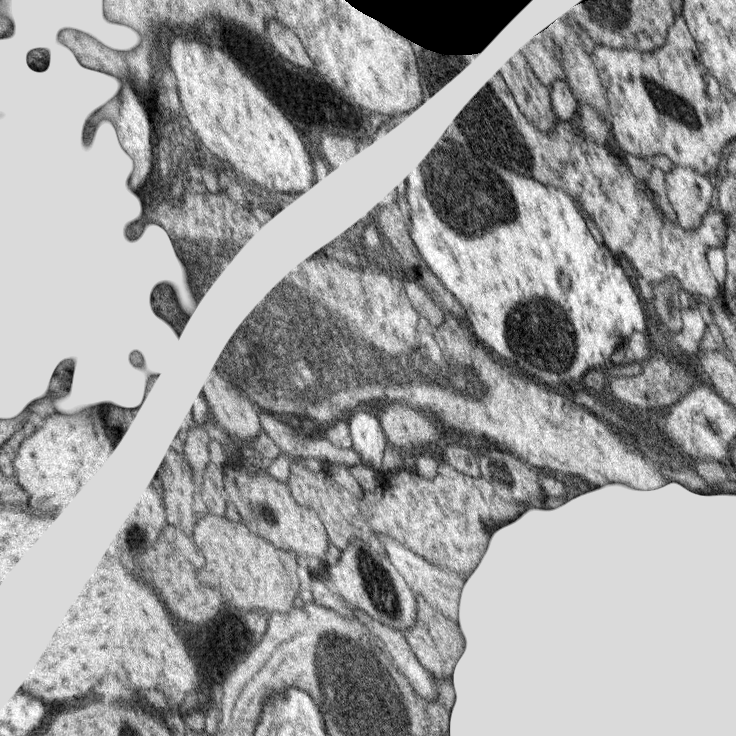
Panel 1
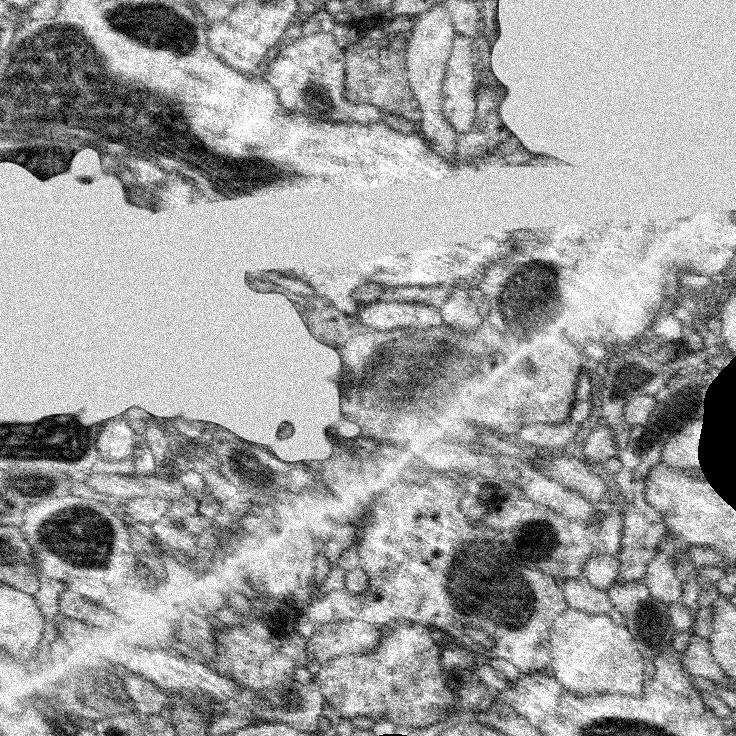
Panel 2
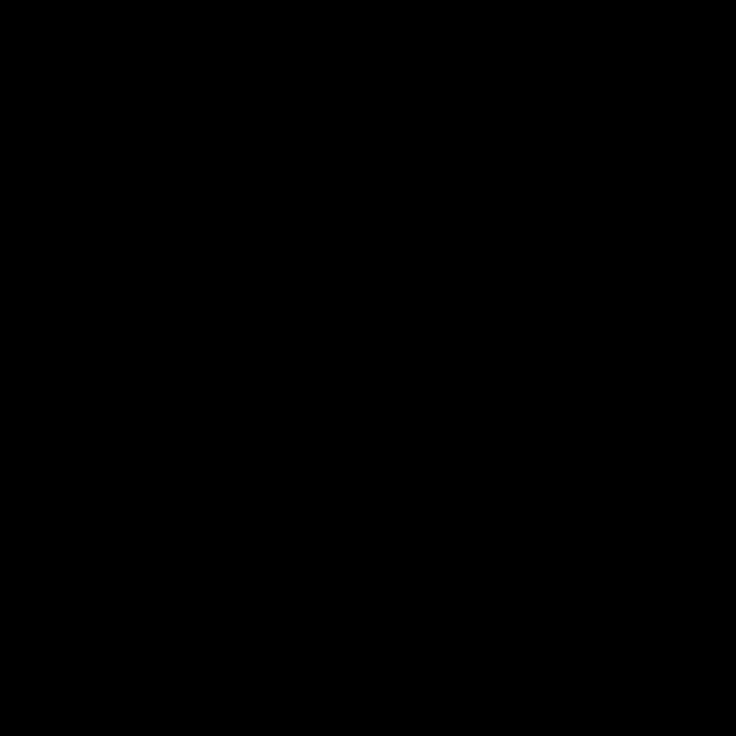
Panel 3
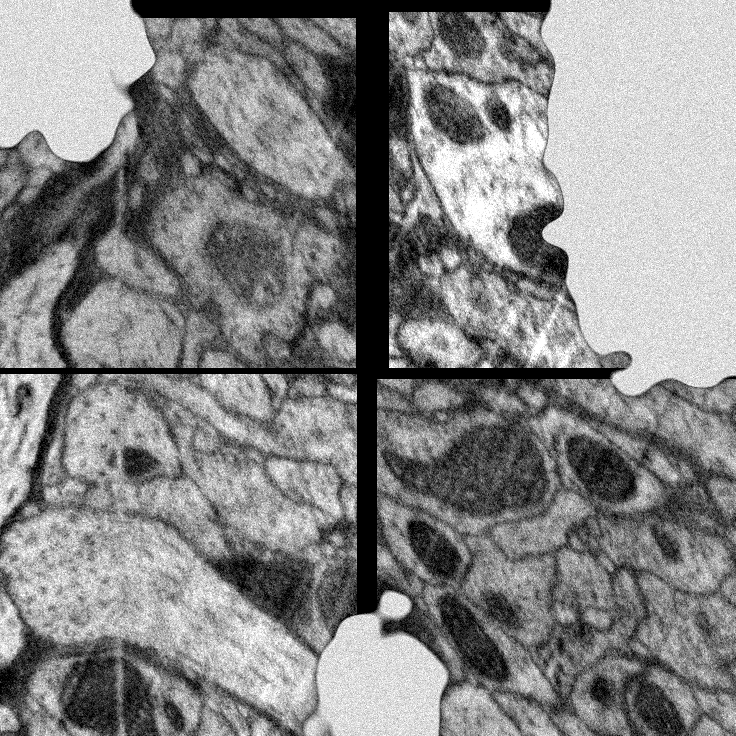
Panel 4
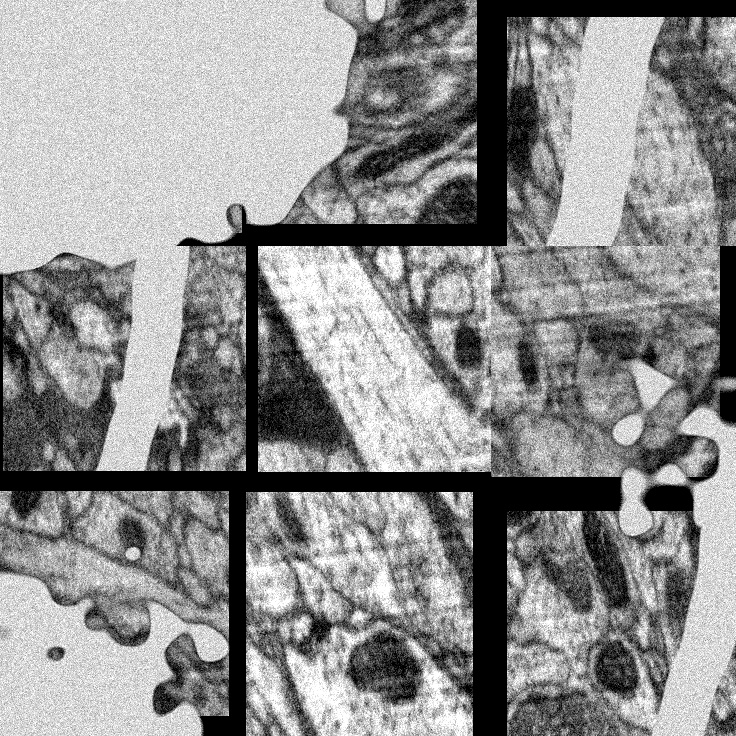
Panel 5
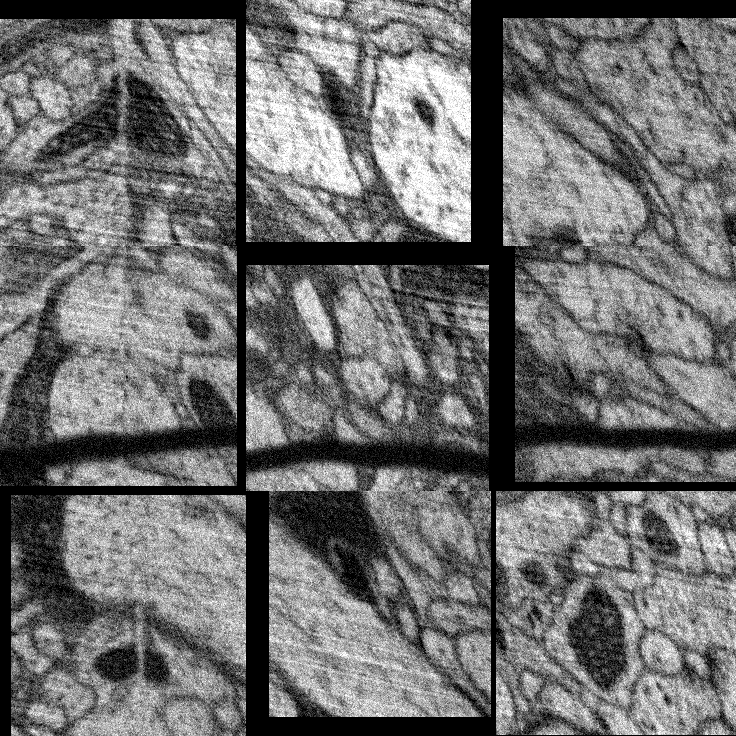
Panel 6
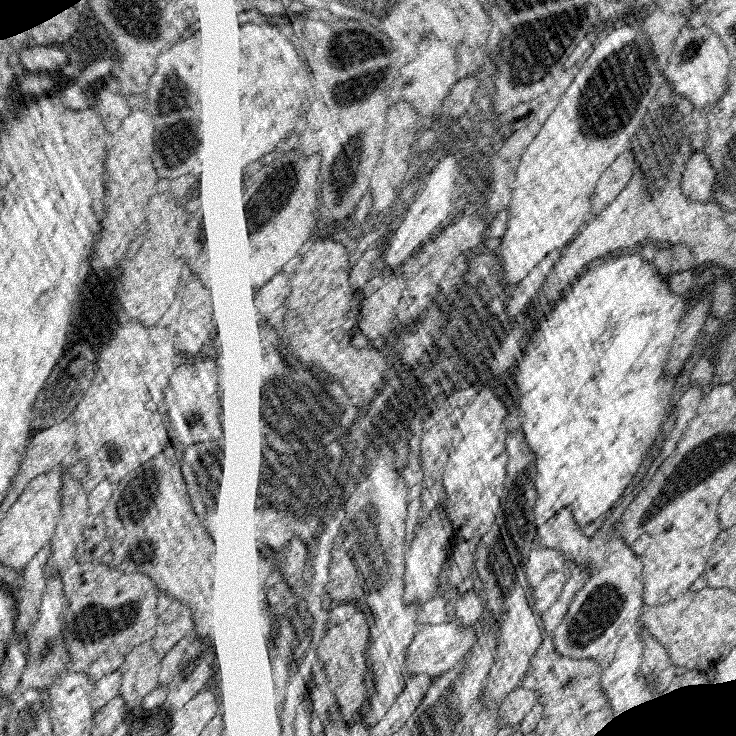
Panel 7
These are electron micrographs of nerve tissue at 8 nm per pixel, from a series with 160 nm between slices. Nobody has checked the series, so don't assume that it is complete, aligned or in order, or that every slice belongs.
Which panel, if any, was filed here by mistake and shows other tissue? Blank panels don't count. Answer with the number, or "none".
2

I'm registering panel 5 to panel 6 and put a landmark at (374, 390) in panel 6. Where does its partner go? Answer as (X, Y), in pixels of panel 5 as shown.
(94, 336)

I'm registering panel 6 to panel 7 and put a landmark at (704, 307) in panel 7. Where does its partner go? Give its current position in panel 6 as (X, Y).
(444, 13)

